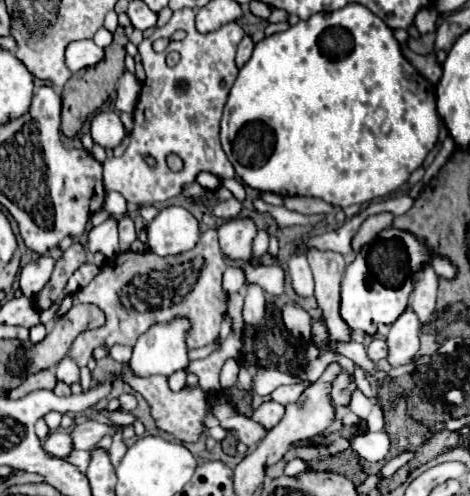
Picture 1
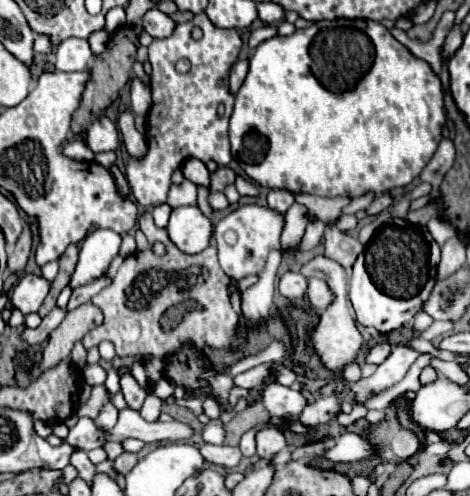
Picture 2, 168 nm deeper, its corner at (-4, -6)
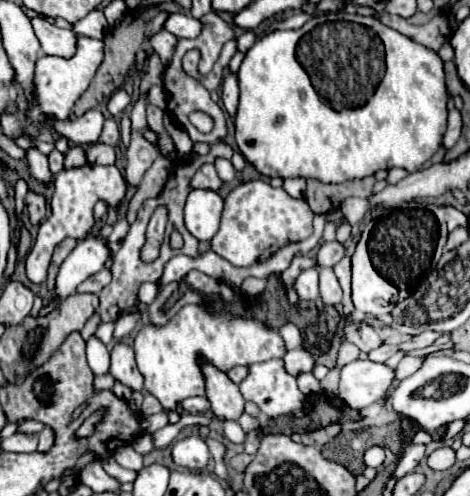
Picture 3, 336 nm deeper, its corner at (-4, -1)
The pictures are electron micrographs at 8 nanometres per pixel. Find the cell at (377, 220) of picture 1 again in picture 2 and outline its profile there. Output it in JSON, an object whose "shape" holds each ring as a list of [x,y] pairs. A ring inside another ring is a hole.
{"shape":[[[335,224],[325,228],[325,256],[339,262],[345,270],[351,270],[355,258],[361,254],[361,242],[341,230]]]}

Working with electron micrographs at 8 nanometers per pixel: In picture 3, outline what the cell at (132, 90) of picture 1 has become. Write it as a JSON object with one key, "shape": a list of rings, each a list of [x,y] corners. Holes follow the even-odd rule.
{"shape":[[[131,133],[131,145],[127,149],[127,167],[125,167],[125,181],[133,187],[139,185],[143,173],[151,167],[151,163],[157,159],[157,147],[145,141],[145,137],[139,133]]]}

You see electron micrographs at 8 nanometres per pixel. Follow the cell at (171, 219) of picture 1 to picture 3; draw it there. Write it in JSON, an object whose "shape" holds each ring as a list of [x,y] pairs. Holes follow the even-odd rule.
{"shape":[[[193,189],[185,203],[185,225],[199,241],[209,241],[221,221],[223,197],[211,189]]]}

